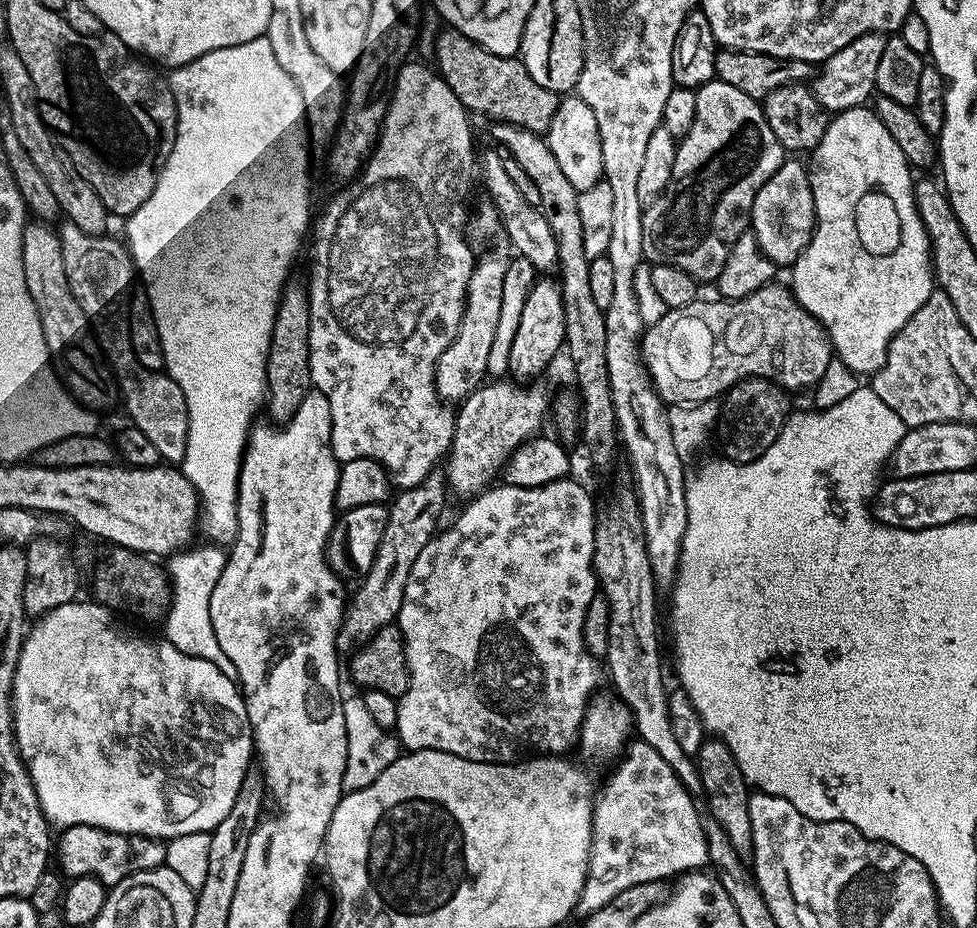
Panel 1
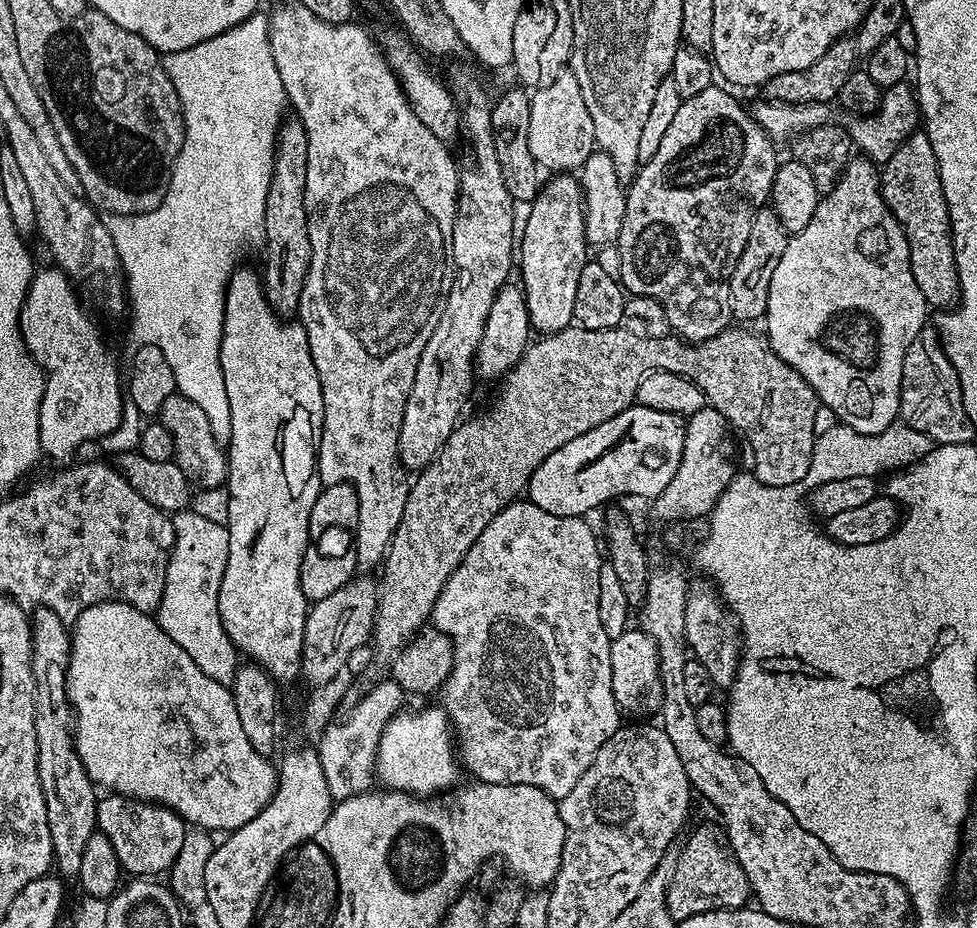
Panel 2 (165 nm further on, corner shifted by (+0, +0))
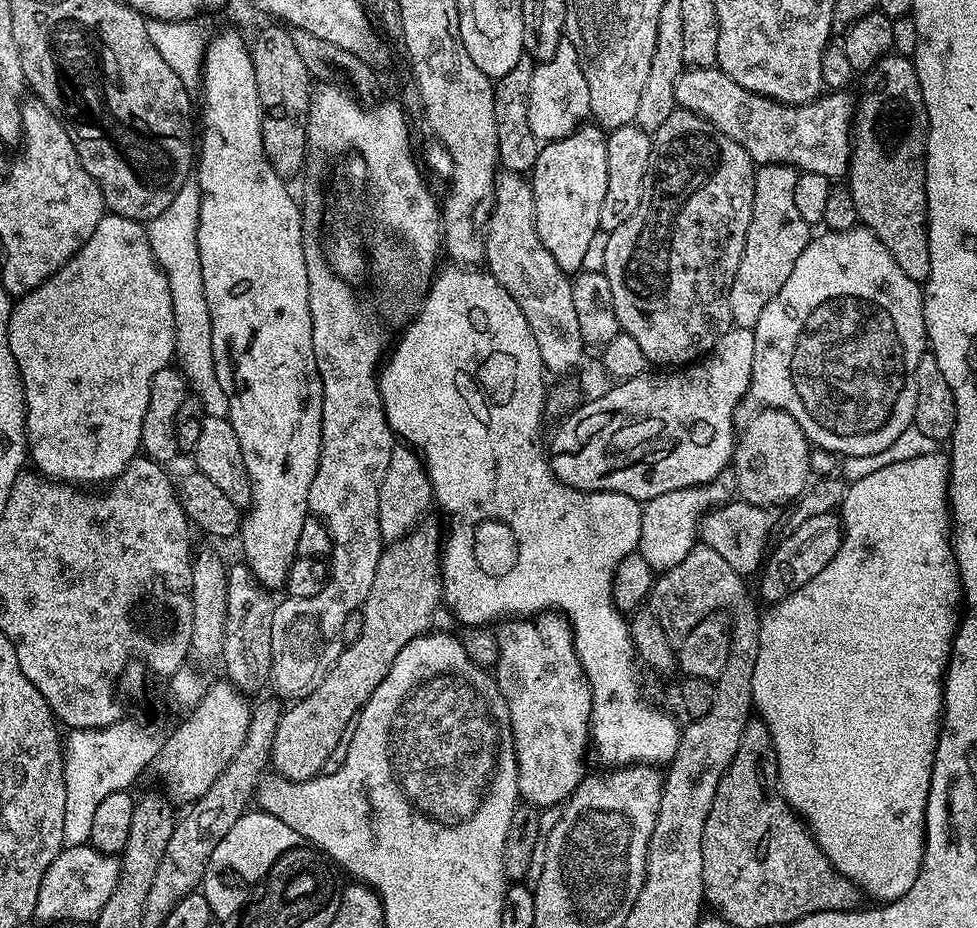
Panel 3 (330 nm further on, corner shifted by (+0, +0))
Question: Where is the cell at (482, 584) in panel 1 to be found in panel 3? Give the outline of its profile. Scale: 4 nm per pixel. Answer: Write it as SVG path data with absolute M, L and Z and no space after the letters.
M549 610L531 618L508 618L503 621L495 629L496 641L498 642L498 658L494 665L494 675L496 677L496 685L500 688L500 693L504 701L508 703L508 711L512 721L512 741L516 747L516 761L518 762L518 786L520 787L521 797L527 803L543 810L545 808L555 808L563 805L568 797L575 792L581 780L586 775L584 769L584 751L590 748L590 729L592 727L592 691L588 685L586 674L580 665L580 659L576 653L574 646L574 638L572 637L572 627L563 615L557 614L555 611Z

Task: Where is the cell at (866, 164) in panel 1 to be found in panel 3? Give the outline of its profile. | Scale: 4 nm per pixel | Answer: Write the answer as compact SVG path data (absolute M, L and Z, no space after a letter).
M857 226L841 232L824 230L821 233L817 240L816 237L809 239L806 250L802 250L802 254L798 254L798 262L794 262L790 278L786 278L782 290L778 290L778 294L774 294L774 298L766 302L766 310L762 310L762 318L758 318L754 329L752 381L748 387L747 397L740 401L739 411L751 413L753 409L777 408L790 414L790 418L794 418L794 422L802 426L809 445L816 447L817 444L824 452L837 452L840 458L874 455L886 450L904 430L914 424L916 419L914 374L918 370L918 358L926 355L928 343L924 325L924 293L917 281L902 274L902 266L894 262L890 250L886 250L886 246L882 246L882 242L868 228Z

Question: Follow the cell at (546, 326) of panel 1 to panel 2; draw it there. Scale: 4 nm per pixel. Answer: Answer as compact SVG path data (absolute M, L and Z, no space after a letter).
M556 174L551 179L527 209L528 217L525 220L523 217L518 232L518 280L524 290L529 325L540 334L573 327L578 278L582 275L582 266L590 260L580 181L572 174Z

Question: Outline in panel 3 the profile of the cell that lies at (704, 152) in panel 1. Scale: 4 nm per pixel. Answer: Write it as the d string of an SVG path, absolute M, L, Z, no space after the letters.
M677 107L675 112L658 126L652 136L652 153L646 170L646 178L642 186L642 202L638 202L638 210L618 226L618 230L608 233L606 242L606 262L604 273L610 282L610 294L614 298L614 314L620 323L620 330L630 334L638 346L642 346L642 354L656 366L687 366L703 357L715 348L718 338L734 327L728 301L728 287L732 285L734 274L738 270L738 262L742 258L742 250L746 246L746 230L750 226L750 214L754 206L754 178L757 165L752 163L750 154L738 142L726 138L708 120L698 114L687 112Z

